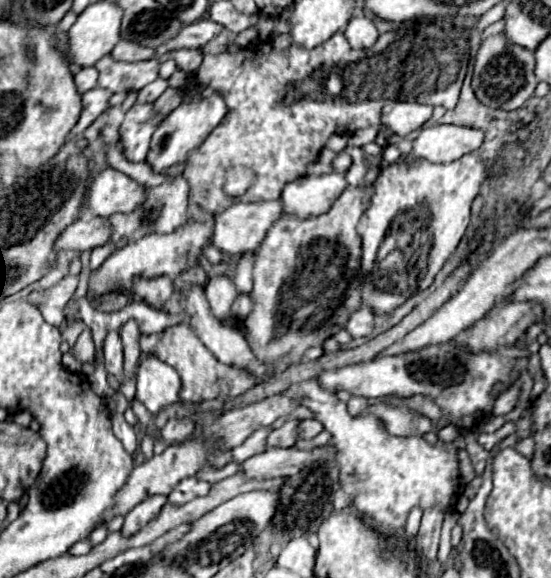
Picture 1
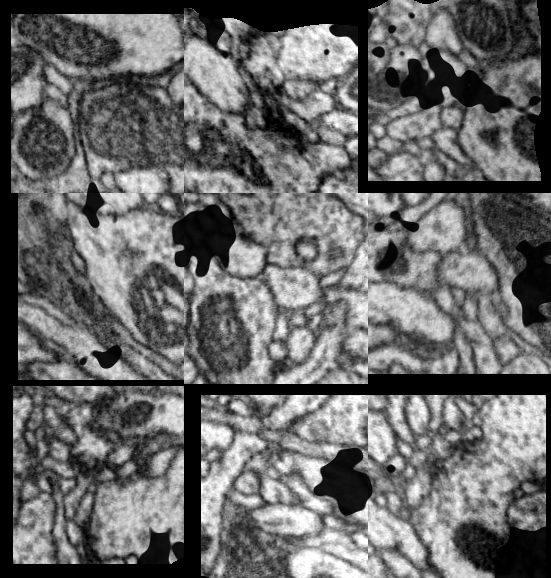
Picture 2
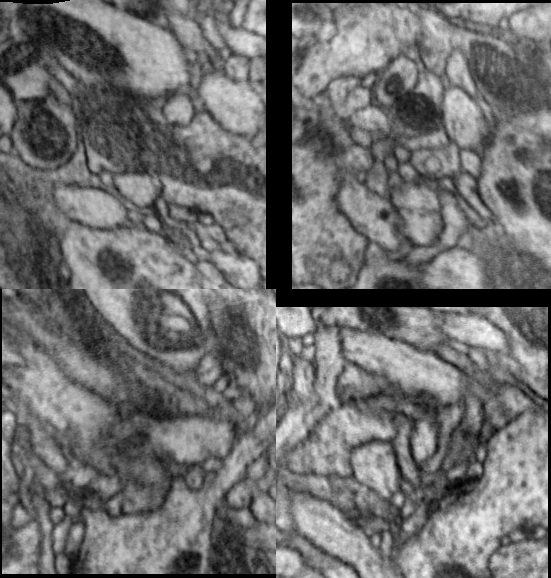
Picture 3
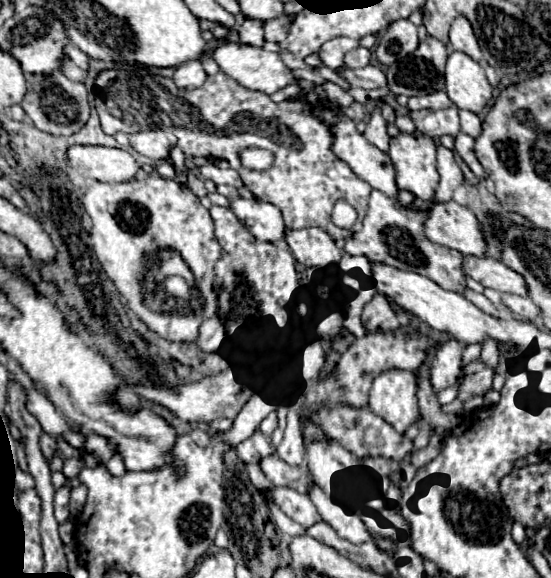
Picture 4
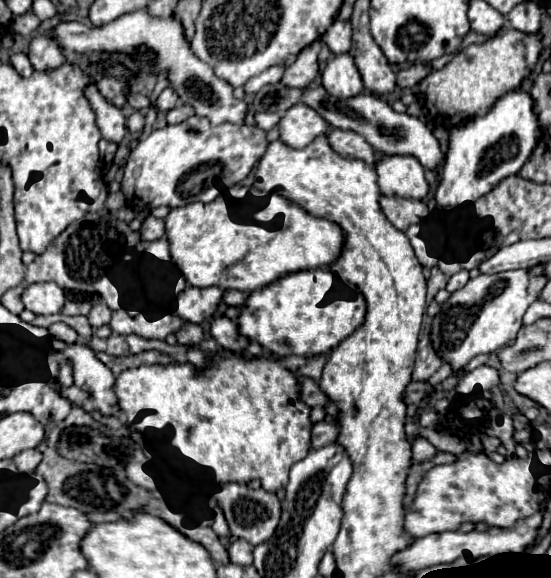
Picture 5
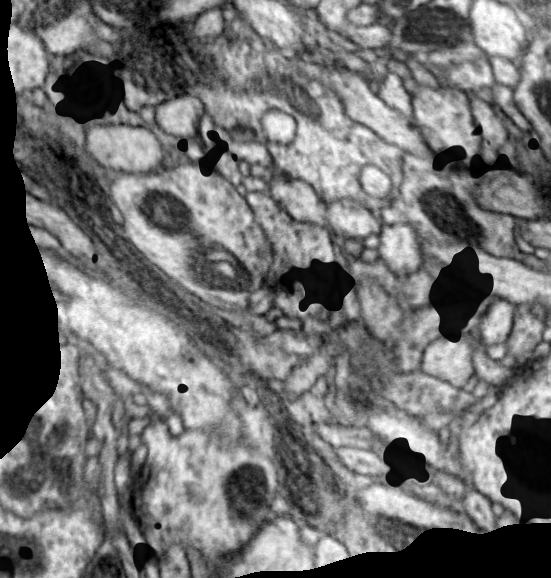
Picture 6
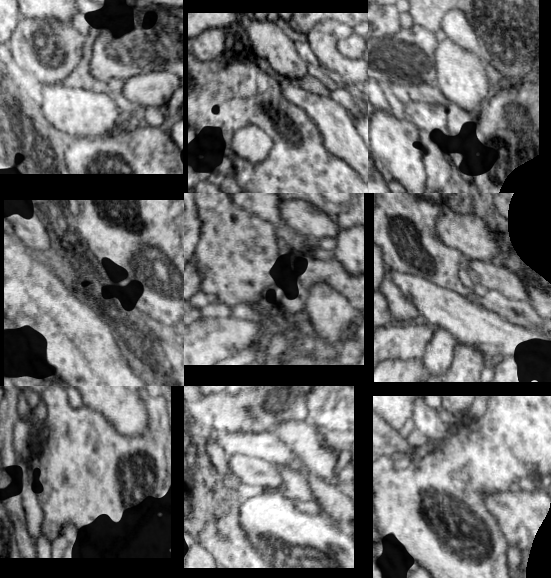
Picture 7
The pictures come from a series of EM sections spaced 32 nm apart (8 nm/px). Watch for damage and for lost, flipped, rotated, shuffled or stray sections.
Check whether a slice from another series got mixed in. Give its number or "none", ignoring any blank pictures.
5

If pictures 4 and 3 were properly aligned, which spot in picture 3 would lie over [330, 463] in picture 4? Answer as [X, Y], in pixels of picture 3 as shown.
[321, 521]

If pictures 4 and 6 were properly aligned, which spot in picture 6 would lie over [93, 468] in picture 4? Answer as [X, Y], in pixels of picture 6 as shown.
[156, 427]

